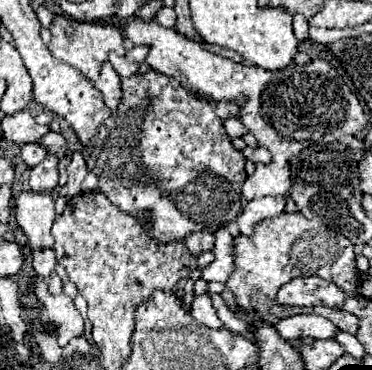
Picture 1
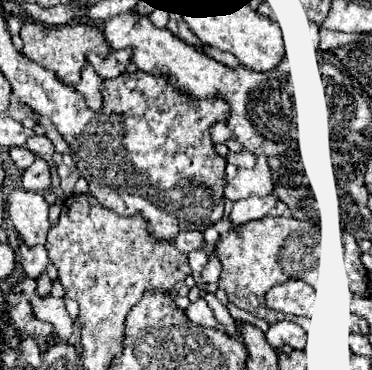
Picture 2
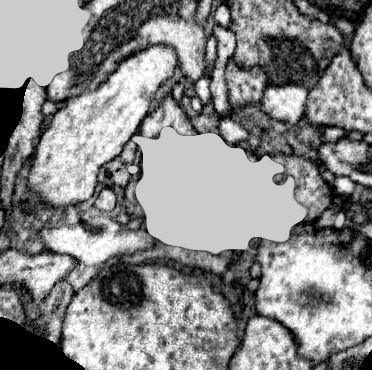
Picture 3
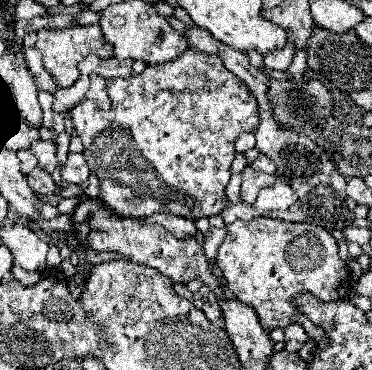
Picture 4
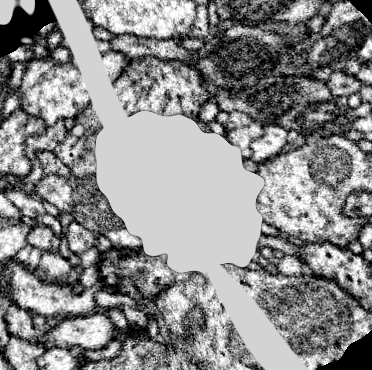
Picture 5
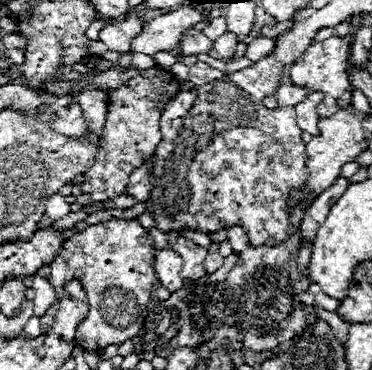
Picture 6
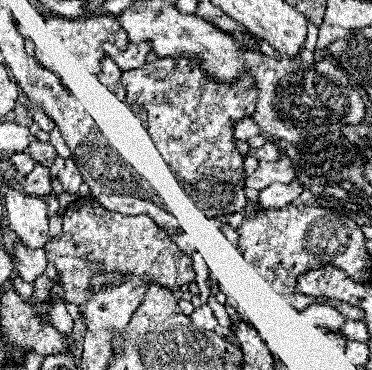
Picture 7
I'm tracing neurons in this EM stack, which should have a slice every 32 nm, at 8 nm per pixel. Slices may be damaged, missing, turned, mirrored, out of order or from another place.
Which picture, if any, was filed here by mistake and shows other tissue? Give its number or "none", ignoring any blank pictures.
3

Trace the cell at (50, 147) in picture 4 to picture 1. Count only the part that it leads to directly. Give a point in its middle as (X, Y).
(55, 143)

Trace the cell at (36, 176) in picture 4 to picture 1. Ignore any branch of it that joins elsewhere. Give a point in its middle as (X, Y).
(44, 178)

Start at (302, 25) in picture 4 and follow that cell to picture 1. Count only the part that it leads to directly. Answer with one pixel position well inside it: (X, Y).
(310, 2)

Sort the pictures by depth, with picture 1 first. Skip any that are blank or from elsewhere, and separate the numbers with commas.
1, 2, 7, 6, 5, 4

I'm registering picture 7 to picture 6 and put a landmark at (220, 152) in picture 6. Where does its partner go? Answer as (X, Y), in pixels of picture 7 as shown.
(170, 146)

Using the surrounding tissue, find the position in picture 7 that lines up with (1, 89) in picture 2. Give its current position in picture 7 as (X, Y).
(11, 91)

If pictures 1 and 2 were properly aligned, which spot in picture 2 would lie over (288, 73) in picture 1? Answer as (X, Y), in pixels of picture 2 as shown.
(275, 78)

